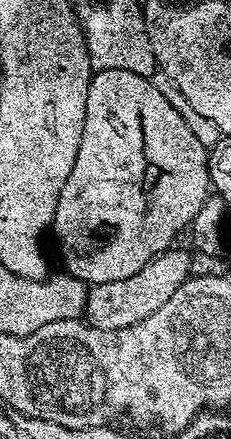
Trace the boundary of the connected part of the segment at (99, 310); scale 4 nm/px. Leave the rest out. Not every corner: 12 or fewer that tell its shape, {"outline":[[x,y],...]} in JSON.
{"outline":[[172,247],[129,279],[90,286],[85,320],[105,331],[149,319],[192,276]]}

